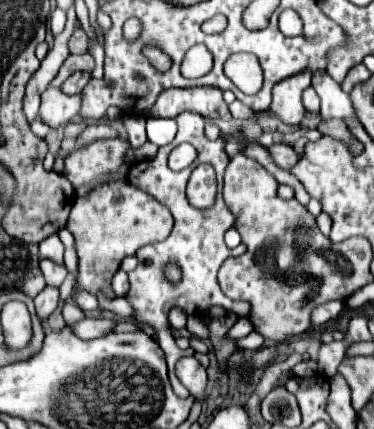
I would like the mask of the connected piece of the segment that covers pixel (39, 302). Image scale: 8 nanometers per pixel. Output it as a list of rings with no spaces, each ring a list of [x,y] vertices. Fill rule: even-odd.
[[[45,288],[41,290],[37,296],[35,296],[35,310],[37,310],[37,316],[41,322],[45,322],[51,312],[57,308],[57,302],[59,302],[59,290],[57,288]]]

